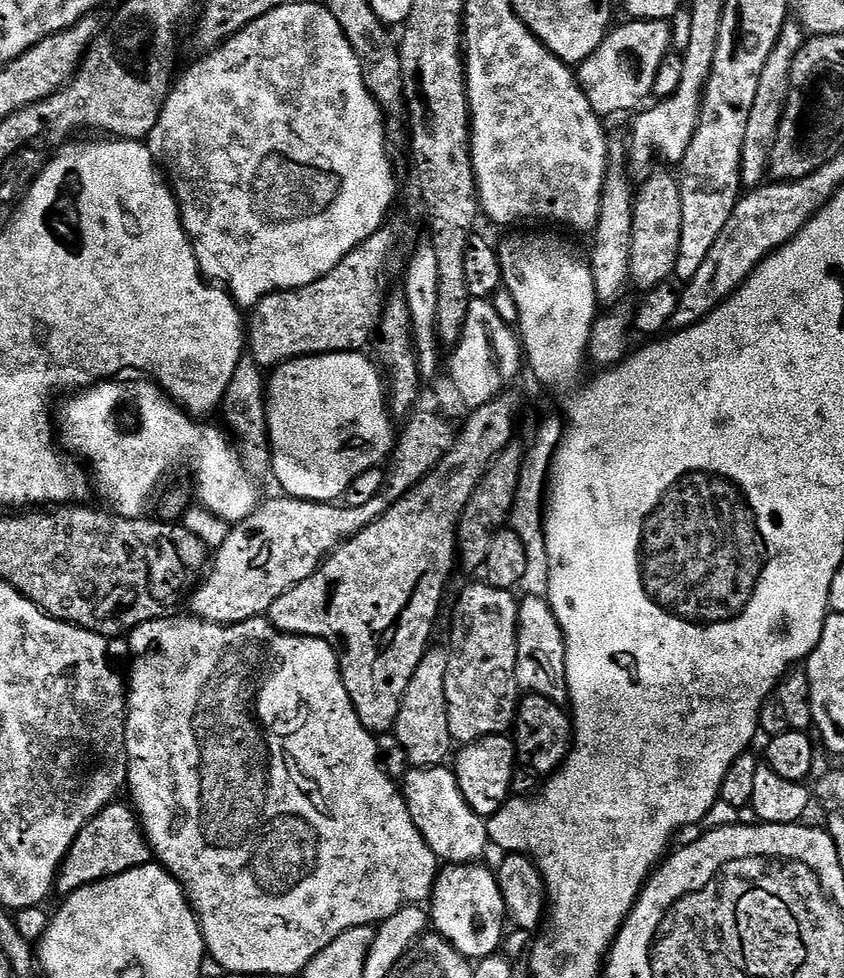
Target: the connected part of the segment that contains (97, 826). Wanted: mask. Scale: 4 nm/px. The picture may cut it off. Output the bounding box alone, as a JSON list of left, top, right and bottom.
[55,798,146,898]

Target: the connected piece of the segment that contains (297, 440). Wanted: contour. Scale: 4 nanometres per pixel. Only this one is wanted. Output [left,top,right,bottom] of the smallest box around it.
[266,351,394,504]

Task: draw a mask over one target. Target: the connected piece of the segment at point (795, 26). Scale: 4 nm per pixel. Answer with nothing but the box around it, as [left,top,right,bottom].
[741,16,806,189]

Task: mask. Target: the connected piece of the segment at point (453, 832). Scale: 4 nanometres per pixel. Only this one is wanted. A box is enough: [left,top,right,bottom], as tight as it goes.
[402,767,490,861]

